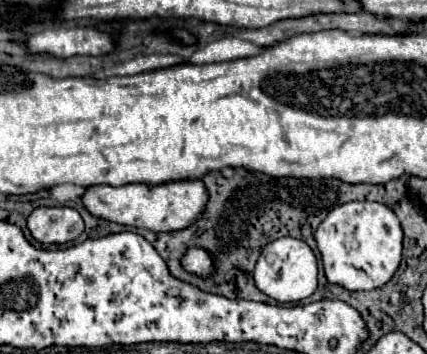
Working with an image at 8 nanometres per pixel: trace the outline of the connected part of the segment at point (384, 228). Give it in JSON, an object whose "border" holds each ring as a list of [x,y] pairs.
{"border":[[[351,201],[331,209],[317,227],[315,241],[327,281],[349,291],[371,291],[383,287],[401,263],[403,231],[397,215],[383,203]]]}

